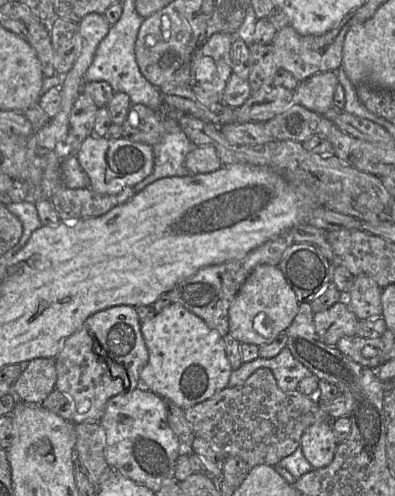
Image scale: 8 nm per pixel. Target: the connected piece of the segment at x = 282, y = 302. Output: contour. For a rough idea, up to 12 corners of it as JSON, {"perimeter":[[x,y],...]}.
{"perimeter":[[259,265],[230,305],[229,334],[269,344],[296,295],[278,266]]}

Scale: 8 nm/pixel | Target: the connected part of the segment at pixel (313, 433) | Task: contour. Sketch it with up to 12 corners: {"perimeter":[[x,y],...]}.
{"perimeter":[[317,422],[300,447],[313,469],[329,465],[336,442],[332,422]]}

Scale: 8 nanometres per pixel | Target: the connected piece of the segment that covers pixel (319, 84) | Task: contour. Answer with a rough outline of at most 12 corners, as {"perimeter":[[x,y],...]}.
{"perimeter":[[336,72],[299,83],[294,100],[324,115],[333,105]]}

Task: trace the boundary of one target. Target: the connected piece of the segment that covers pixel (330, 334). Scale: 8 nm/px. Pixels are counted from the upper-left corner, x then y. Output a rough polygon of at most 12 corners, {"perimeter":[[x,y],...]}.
{"perimeter":[[345,296],[313,315],[319,339],[335,347],[359,321]]}

